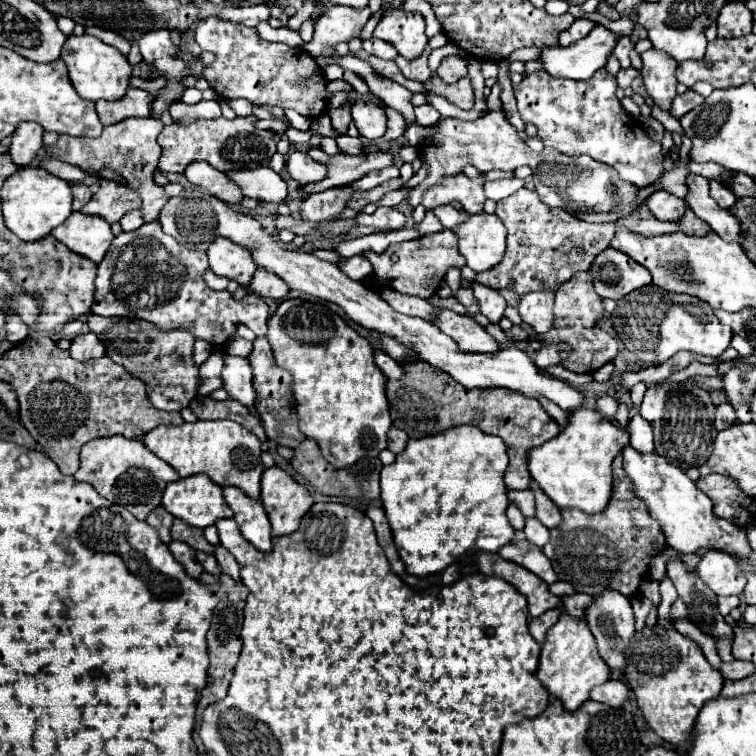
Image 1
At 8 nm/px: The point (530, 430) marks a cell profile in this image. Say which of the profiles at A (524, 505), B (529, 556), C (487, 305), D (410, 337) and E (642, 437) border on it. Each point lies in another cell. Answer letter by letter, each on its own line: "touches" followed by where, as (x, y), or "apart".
A: touches (518, 490)
B: apart
C: apart
D: touches (475, 388)
E: apart

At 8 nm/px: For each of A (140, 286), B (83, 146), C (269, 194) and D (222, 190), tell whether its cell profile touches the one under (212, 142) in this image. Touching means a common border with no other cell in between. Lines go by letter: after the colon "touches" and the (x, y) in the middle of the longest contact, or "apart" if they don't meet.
A: apart
B: touches (159, 146)
C: touches (247, 168)
D: touches (205, 162)

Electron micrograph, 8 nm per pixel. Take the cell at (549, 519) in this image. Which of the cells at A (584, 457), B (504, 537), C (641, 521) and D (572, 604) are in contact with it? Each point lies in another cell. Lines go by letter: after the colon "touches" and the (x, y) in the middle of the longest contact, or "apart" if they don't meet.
A: touches (546, 494)
B: apart
C: touches (560, 522)
D: apart

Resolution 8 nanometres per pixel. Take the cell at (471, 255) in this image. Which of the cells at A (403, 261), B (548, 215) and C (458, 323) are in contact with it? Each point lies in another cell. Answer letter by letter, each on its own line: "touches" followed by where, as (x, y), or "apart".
A: touches (457, 246)
B: touches (505, 244)
C: apart

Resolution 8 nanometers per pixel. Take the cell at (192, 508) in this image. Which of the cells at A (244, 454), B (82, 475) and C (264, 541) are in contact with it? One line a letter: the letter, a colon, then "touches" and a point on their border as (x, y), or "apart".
A: touches (206, 475)
B: touches (165, 487)
C: touches (226, 502)

